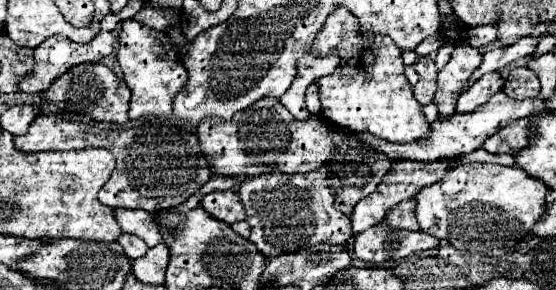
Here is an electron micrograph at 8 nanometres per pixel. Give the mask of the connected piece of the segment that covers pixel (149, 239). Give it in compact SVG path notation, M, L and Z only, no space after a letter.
M115 208L113 214L115 214L117 224L121 226L123 232L129 232L129 234L135 234L135 236L143 238L149 248L157 246L161 242L159 228L157 228L157 224L155 224L155 220L151 218L149 212L129 210L129 208Z

